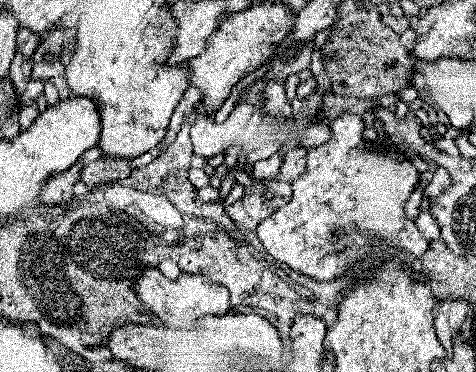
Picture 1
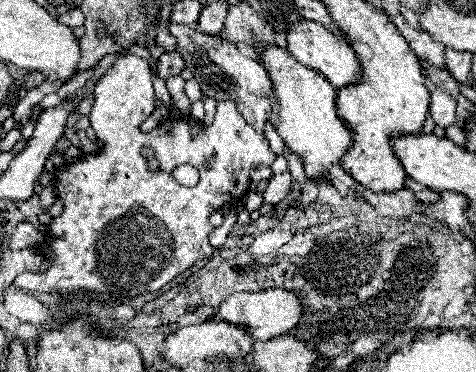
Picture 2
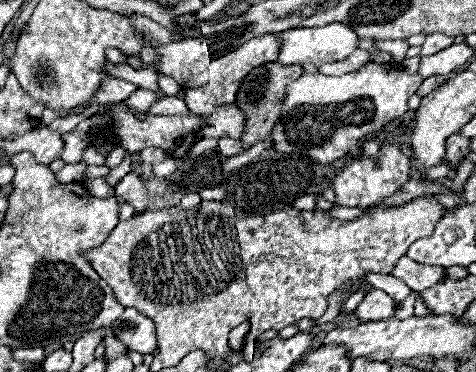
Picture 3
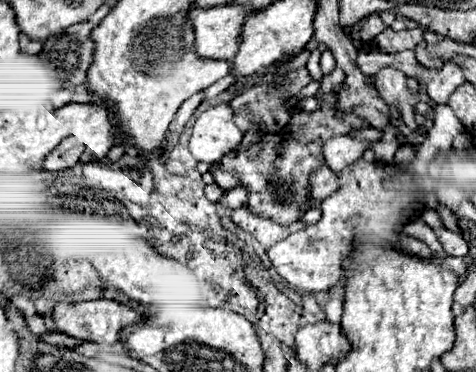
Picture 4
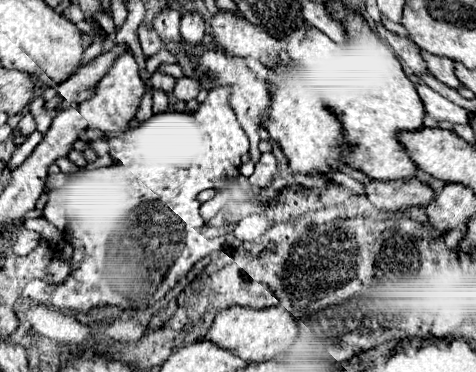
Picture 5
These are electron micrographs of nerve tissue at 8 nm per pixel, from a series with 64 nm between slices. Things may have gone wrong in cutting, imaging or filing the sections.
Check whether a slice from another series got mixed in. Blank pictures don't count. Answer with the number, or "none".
3

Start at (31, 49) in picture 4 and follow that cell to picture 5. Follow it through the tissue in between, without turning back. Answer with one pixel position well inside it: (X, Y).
(440, 66)

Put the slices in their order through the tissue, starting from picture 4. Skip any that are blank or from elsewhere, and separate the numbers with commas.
4, 1, 2, 5

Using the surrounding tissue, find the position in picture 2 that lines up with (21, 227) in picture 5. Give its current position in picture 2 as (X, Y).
(9, 221)

